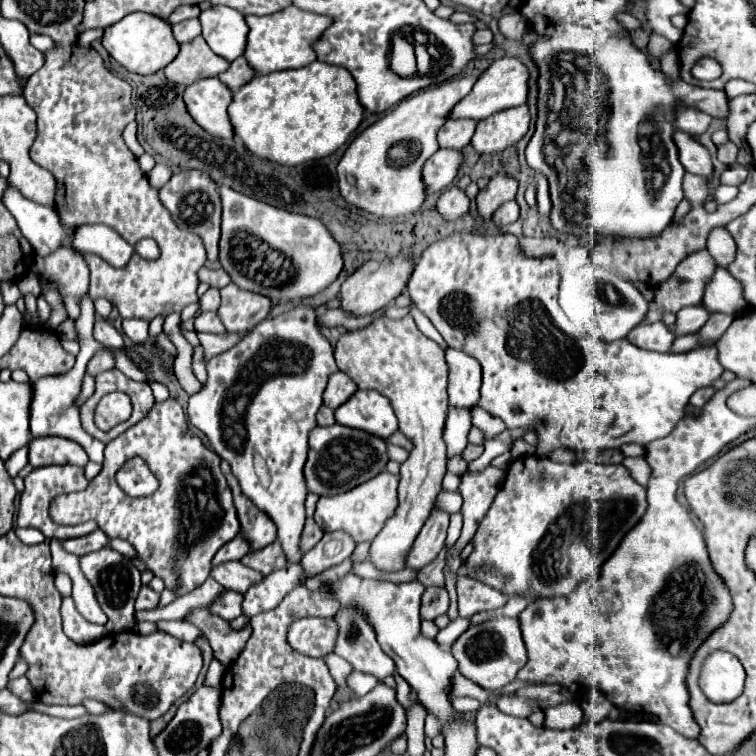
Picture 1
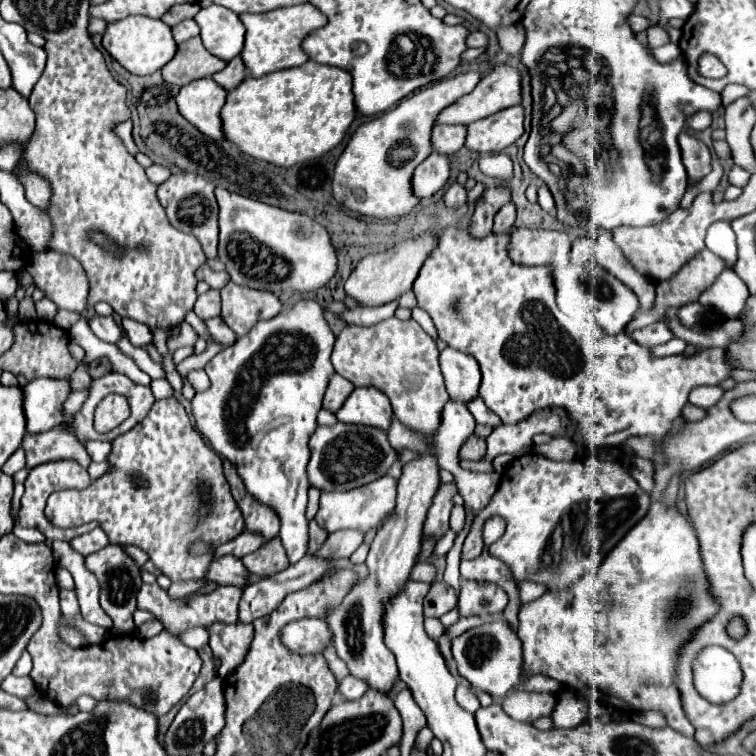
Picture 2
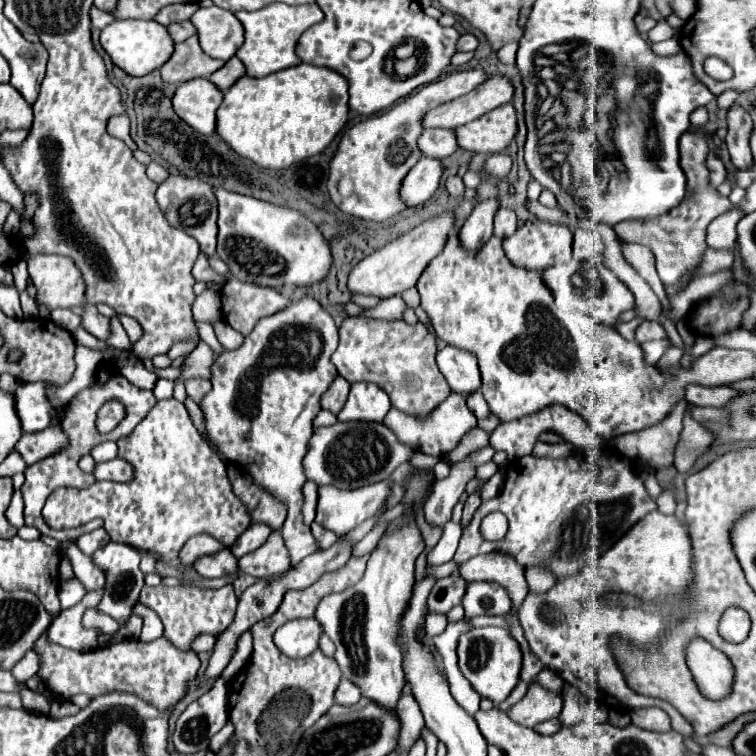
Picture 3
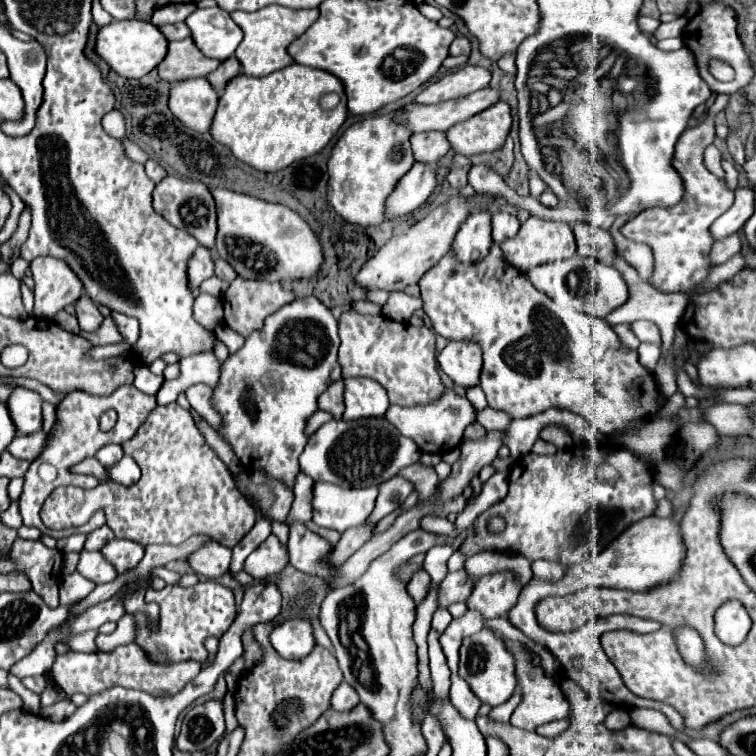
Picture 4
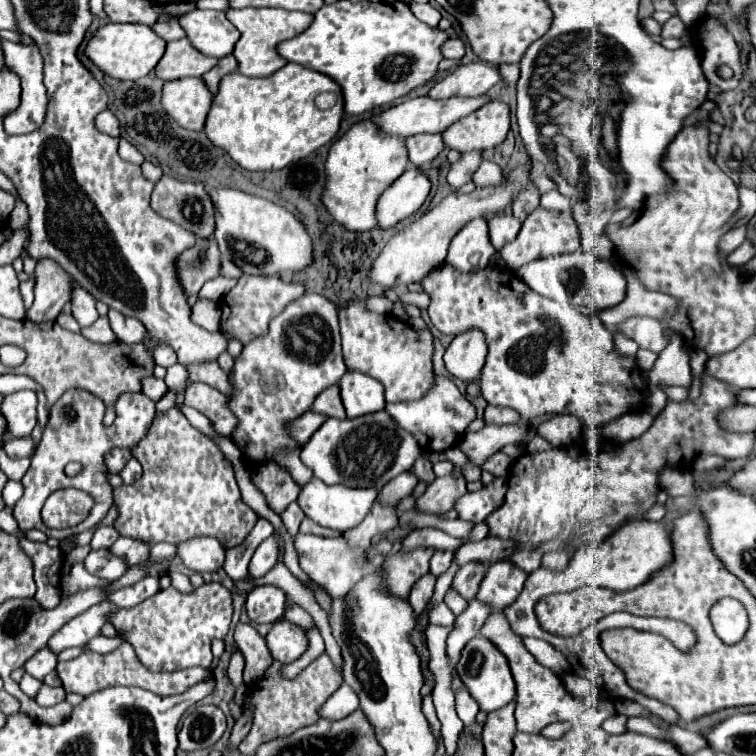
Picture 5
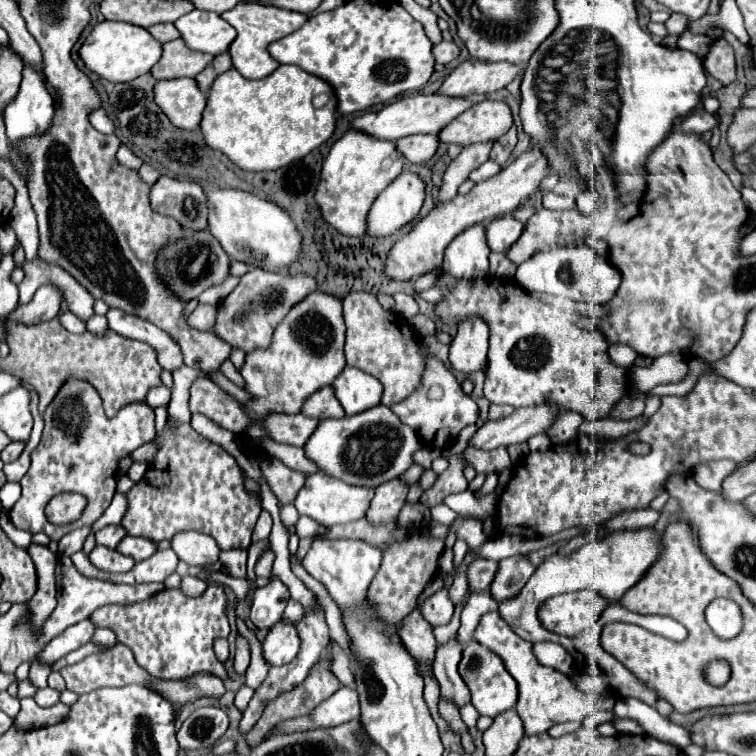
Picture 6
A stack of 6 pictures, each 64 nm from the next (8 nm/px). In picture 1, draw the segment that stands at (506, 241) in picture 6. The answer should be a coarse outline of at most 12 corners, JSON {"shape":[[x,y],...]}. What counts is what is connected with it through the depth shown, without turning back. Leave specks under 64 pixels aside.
{"shape":[[516,200],[504,204],[492,214],[496,226],[516,222],[520,216]]}

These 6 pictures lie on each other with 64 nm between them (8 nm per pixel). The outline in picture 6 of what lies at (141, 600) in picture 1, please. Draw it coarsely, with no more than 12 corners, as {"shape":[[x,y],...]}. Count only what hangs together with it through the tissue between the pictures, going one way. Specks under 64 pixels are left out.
{"shape":[[178,588],[92,614],[152,676],[226,676],[224,588]]}

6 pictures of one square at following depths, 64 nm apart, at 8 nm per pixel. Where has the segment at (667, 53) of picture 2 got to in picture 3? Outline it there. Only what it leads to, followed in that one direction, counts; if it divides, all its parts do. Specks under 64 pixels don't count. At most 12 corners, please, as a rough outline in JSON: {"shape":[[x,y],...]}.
{"shape":[[678,40],[652,44],[658,56],[674,56],[680,48]]}

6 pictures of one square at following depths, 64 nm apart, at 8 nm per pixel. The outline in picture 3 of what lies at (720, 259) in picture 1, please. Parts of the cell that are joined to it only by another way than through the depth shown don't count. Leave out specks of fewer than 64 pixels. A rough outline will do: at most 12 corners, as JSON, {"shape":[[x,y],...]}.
{"shape":[[732,210],[708,226],[706,244],[714,250],[736,248],[736,220]]}

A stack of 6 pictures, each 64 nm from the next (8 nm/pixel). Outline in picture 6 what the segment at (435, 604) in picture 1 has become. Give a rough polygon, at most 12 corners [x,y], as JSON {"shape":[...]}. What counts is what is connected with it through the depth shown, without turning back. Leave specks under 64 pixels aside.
{"shape":[[472,560],[466,568],[468,592],[488,588],[496,562]]}

